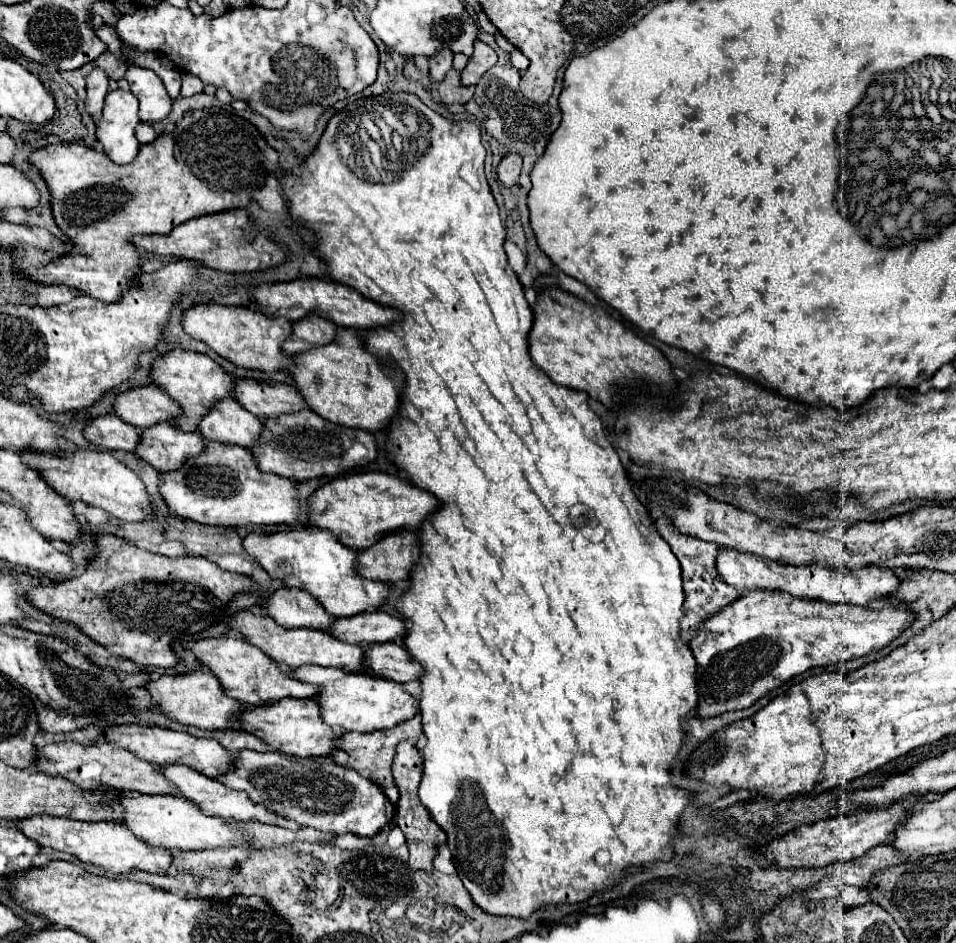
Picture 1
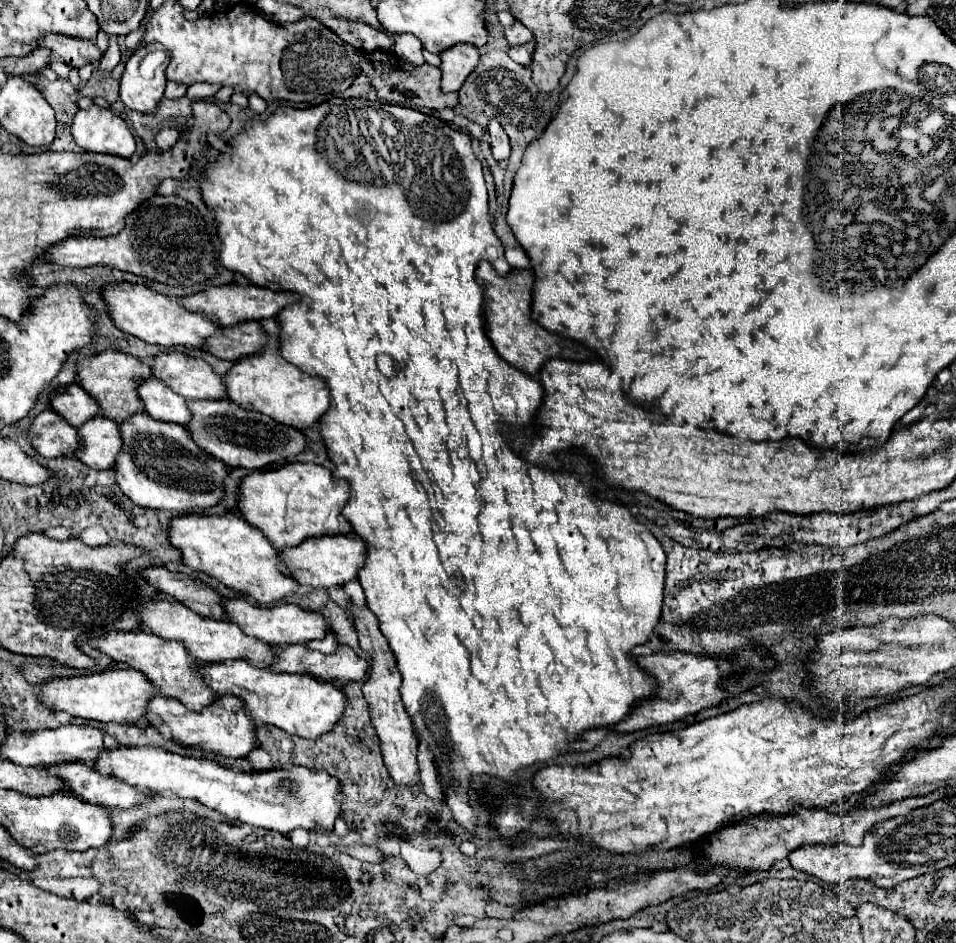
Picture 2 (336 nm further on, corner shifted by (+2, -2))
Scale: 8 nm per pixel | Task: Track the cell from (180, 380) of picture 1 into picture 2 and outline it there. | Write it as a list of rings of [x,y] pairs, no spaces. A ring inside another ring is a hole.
[[[105,350],[101,354],[81,358],[77,362],[77,378],[81,388],[85,388],[85,392],[89,392],[97,400],[97,404],[101,404],[101,414],[119,424],[127,416],[135,412],[143,412],[143,404],[135,388],[139,384],[139,378],[151,378],[151,368],[133,356],[115,350]]]

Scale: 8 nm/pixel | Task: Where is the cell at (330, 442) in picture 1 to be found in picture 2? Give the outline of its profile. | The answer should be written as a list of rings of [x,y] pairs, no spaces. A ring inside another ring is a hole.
[[[189,400],[189,412],[191,420],[185,424],[185,428],[189,428],[189,436],[197,440],[199,448],[205,448],[205,452],[231,468],[241,466],[247,470],[261,470],[279,458],[293,458],[303,452],[307,444],[299,430],[269,420],[265,414],[247,412],[229,400]]]

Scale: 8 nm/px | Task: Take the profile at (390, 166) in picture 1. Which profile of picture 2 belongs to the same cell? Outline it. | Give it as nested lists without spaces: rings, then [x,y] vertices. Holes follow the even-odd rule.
[[[329,98],[329,100],[325,100],[325,102],[321,102],[321,104],[313,106],[313,108],[305,108],[305,110],[297,110],[297,108],[291,108],[291,106],[279,106],[267,120],[263,120],[263,122],[261,120],[251,120],[251,124],[247,128],[243,128],[237,136],[233,136],[229,140],[229,146],[231,146],[231,152],[221,152],[219,158],[217,158],[217,162],[215,164],[209,164],[203,170],[203,180],[199,182],[203,202],[213,212],[217,212],[217,236],[221,240],[219,264],[223,268],[231,270],[231,272],[243,274],[255,286],[267,286],[267,284],[271,284],[267,288],[289,290],[289,292],[299,294],[299,302],[297,304],[289,304],[277,316],[277,322],[279,322],[279,328],[281,328],[281,332],[279,332],[279,340],[281,340],[279,352],[281,352],[281,356],[287,362],[291,362],[293,366],[301,368],[309,376],[323,378],[327,382],[327,386],[329,386],[331,406],[319,418],[319,434],[321,434],[321,440],[325,444],[325,450],[327,450],[329,460],[335,464],[335,470],[333,470],[335,480],[347,480],[349,486],[351,486],[349,500],[347,500],[347,504],[343,508],[343,516],[353,526],[353,532],[357,534],[357,538],[365,540],[365,546],[367,546],[365,564],[363,564],[361,572],[357,572],[357,578],[359,578],[359,584],[361,584],[361,588],[365,592],[369,610],[379,620],[381,634],[387,638],[391,650],[395,652],[397,666],[399,666],[399,672],[403,676],[403,684],[399,688],[401,698],[403,698],[403,704],[405,704],[409,716],[413,718],[413,724],[415,724],[417,734],[423,736],[429,742],[429,748],[431,748],[431,752],[435,756],[435,762],[439,764],[439,774],[441,774],[441,780],[443,780],[443,788],[445,788],[443,792],[447,796],[447,804],[453,810],[455,820],[463,828],[473,830],[475,828],[475,810],[469,806],[469,798],[467,798],[467,786],[471,782],[471,776],[475,776],[475,774],[499,774],[501,778],[513,780],[515,778],[515,770],[519,770],[523,766],[529,766],[529,764],[533,764],[537,760],[549,760],[549,758],[555,758],[559,754],[565,754],[567,748],[573,748],[573,740],[575,740],[575,736],[581,730],[617,724],[619,720],[623,720],[631,712],[631,706],[637,700],[643,700],[649,694],[653,694],[653,684],[655,682],[649,676],[645,676],[645,672],[641,672],[637,668],[637,664],[629,656],[629,650],[633,646],[637,646],[637,644],[643,644],[649,638],[649,634],[653,632],[653,628],[657,626],[657,620],[661,616],[663,580],[665,580],[665,552],[663,552],[661,544],[655,540],[655,536],[647,530],[647,526],[639,524],[629,514],[629,510],[625,506],[621,506],[617,502],[601,500],[601,498],[595,496],[595,490],[593,490],[593,484],[595,484],[593,482],[595,480],[593,474],[595,474],[595,470],[593,470],[591,462],[583,454],[571,454],[571,456],[567,454],[567,464],[565,466],[569,466],[569,470],[565,470],[565,472],[547,472],[547,470],[537,468],[537,466],[529,464],[527,460],[519,458],[509,448],[509,444],[503,438],[505,432],[519,430],[519,428],[525,428],[525,426],[531,424],[529,420],[533,420],[535,412],[541,406],[541,384],[533,376],[527,376],[525,372],[521,372],[515,366],[511,366],[509,362],[505,362],[495,352],[495,348],[489,344],[489,338],[485,334],[483,316],[479,316],[481,314],[481,302],[483,302],[483,288],[475,280],[477,264],[481,260],[487,260],[497,270],[497,274],[501,274],[501,276],[505,276],[509,272],[509,264],[507,264],[505,254],[503,254],[503,244],[495,236],[495,232],[491,228],[491,222],[489,222],[489,214],[487,214],[487,188],[485,188],[485,180],[483,180],[483,170],[481,170],[481,162],[473,154],[471,138],[467,134],[463,134],[459,130],[453,130],[445,122],[441,122],[439,118],[429,116],[429,114],[423,114],[419,110],[413,110],[413,108],[403,108],[403,106],[393,106],[393,104],[379,104],[379,102],[363,100],[363,98],[349,98],[349,100]]]

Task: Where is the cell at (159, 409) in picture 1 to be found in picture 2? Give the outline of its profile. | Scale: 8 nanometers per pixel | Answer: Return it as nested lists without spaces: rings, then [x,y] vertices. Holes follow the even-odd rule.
[[[75,382],[65,386],[61,392],[53,394],[49,398],[49,406],[53,412],[57,412],[63,420],[73,424],[75,428],[99,414],[97,402]]]

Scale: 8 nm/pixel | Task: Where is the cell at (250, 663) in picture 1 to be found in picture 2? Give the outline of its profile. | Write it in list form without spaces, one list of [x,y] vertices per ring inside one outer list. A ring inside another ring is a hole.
[[[107,632],[103,636],[91,636],[89,646],[107,654],[119,664],[127,664],[129,668],[143,672],[149,676],[149,682],[159,690],[161,696],[177,698],[187,708],[203,708],[213,702],[213,696],[217,696],[203,678],[195,672],[195,666],[199,666],[197,660],[187,658],[187,650],[181,642],[167,642],[161,640],[149,632]]]

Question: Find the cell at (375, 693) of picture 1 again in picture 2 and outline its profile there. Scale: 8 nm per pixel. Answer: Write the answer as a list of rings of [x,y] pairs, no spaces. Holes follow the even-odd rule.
[[[229,660],[217,664],[197,666],[197,672],[205,674],[205,682],[217,694],[233,694],[241,698],[247,716],[255,724],[271,724],[291,736],[317,738],[329,732],[345,710],[345,694],[331,682],[315,680],[309,674],[283,674],[249,666],[243,660]]]

